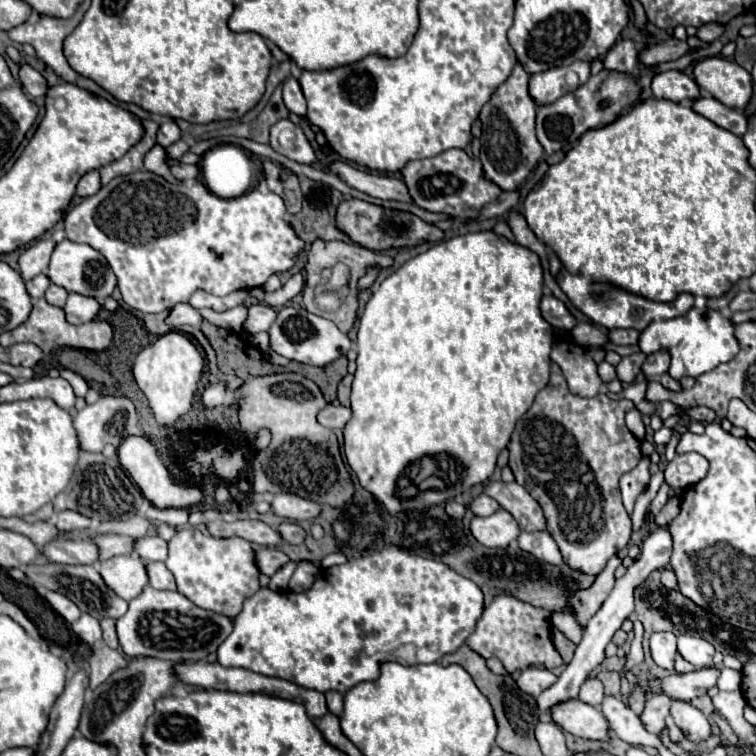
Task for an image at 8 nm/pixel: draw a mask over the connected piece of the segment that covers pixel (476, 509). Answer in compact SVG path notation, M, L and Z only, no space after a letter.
M480 494L480 496L476 496L476 498L472 500L470 508L472 508L472 512L474 512L476 516L492 516L494 512L500 510L500 504L498 504L494 498L490 498L490 496L486 496L486 494Z

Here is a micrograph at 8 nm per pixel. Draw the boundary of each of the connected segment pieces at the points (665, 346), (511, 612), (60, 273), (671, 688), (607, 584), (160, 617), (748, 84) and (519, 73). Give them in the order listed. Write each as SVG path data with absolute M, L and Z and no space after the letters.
M692 308L686 316L670 318L670 320L652 320L648 328L640 332L638 346L644 354L652 354L656 350L668 350L672 356L672 364L668 374L674 380L680 380L684 376L700 376L712 368L716 368L720 362L728 362L738 352L738 342L734 338L734 326L728 318L720 316L720 312L710 308Z
M496 596L494 602L488 608L484 608L484 612L482 612L480 620L476 622L474 632L468 636L466 644L474 652L478 652L482 658L496 656L508 672L526 670L530 666L538 666L538 668L546 668L546 670L558 668L558 666L562 666L562 658L556 652L556 648L552 646L550 624L546 622L548 616L550 616L548 610L534 608L512 596Z
M64 238L62 242L56 244L46 276L54 284L66 288L68 292L76 292L76 294L90 296L90 298L96 298L96 300L104 300L108 296L112 296L112 292L116 288L116 282L118 282L116 276L114 276L114 270L108 266L106 258L98 250L94 250L88 244L70 242L68 238Z
M706 666L706 668L696 668L694 672L688 674L672 674L668 678L660 680L648 680L648 692L650 690L662 690L666 696L674 700L692 700L698 696L708 694L708 688L716 686L720 678L720 668L716 666Z
M612 556L610 562L606 564L606 568L596 576L594 584L582 592L574 592L574 596L570 596L570 604L566 604L568 610L572 610L576 622L580 624L580 628L586 628L586 620L590 620L590 616L594 616L594 612L602 606L602 602L606 600L606 596L610 594L612 586L614 586L614 570L620 566L620 558Z
M148 584L140 596L128 602L128 612L116 620L116 632L120 648L128 658L148 656L170 662L188 662L206 660L210 652L216 652L216 648L232 632L232 620L222 614L198 608L180 592L162 592Z
M702 58L694 64L692 74L702 90L730 108L742 110L752 96L752 76L728 58Z
M516 64L510 78L496 88L492 98L480 112L482 174L486 176L486 180L498 184L502 190L520 188L526 182L530 170L538 164L538 160L544 154L544 148L540 146L536 132L534 132L536 104L528 94L528 80L530 80L530 76L524 72L524 68L520 64Z

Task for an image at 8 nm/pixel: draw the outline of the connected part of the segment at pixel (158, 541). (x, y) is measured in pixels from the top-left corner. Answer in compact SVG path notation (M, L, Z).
M142 536L142 538L134 538L132 542L134 552L150 562L150 560L160 560L164 562L168 556L168 548L166 548L166 540L162 540L160 536Z

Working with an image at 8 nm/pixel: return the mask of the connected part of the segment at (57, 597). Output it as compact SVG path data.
M48 592L48 594L46 594L46 600L50 602L50 606L52 606L64 620L68 620L68 622L78 620L80 610L78 610L78 606L76 606L72 600L68 600L66 596L62 596L62 594L58 594L58 592Z

